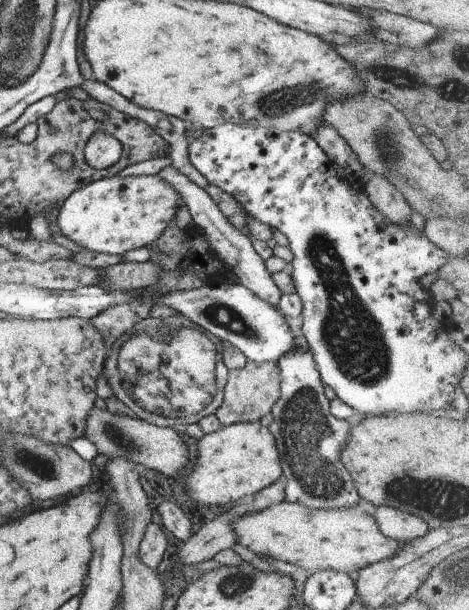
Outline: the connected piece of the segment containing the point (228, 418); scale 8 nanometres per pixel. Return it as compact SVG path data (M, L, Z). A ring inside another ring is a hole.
M248 360L241 370L229 370L228 380L223 388L225 398L217 408L215 416L223 427L233 423L257 422L269 414L280 395L280 368L275 362Z

